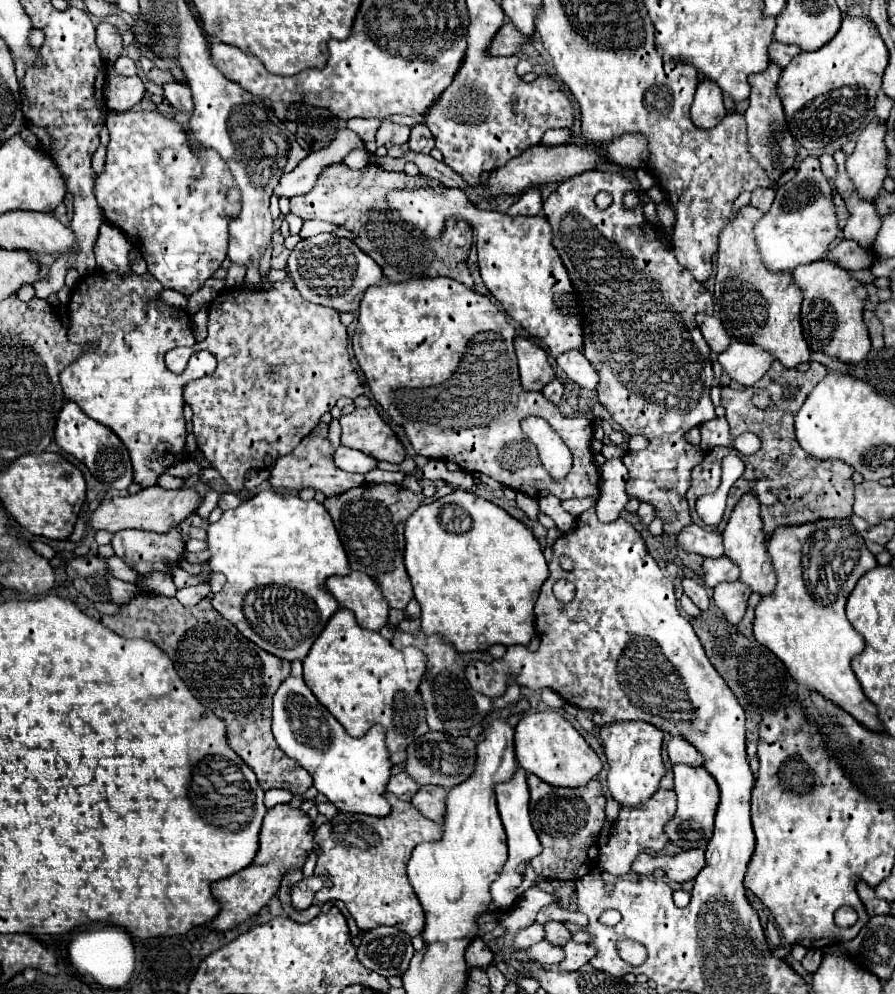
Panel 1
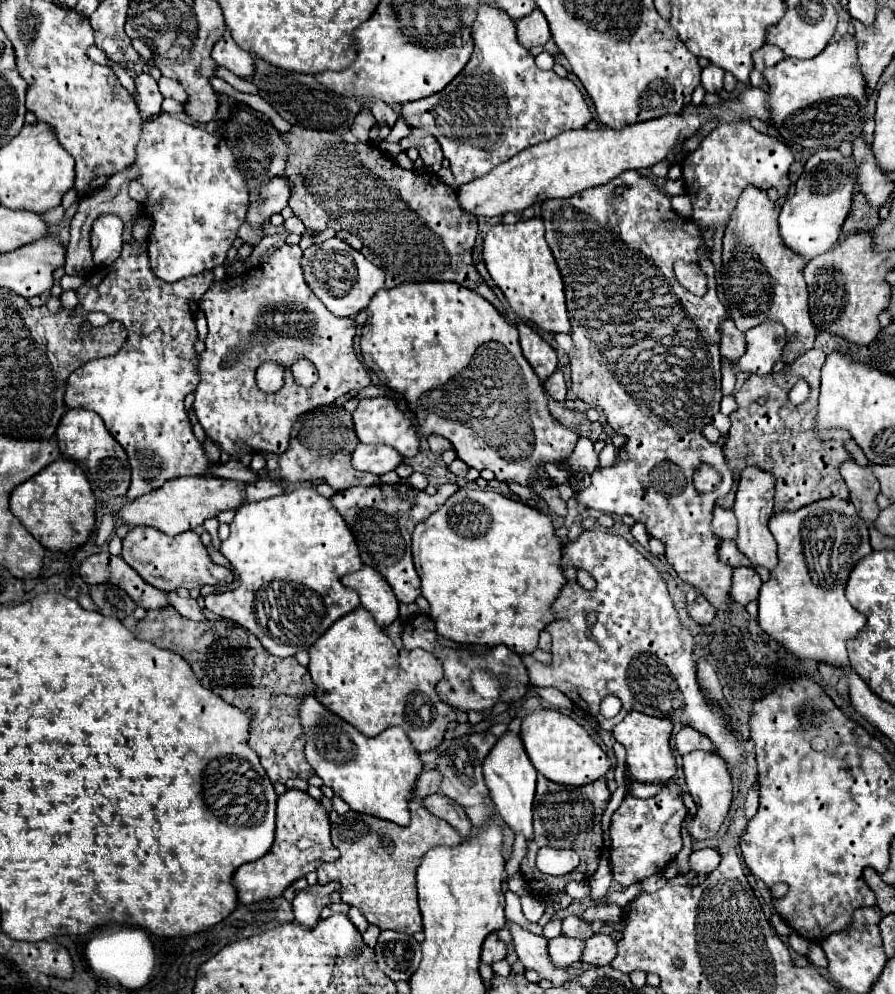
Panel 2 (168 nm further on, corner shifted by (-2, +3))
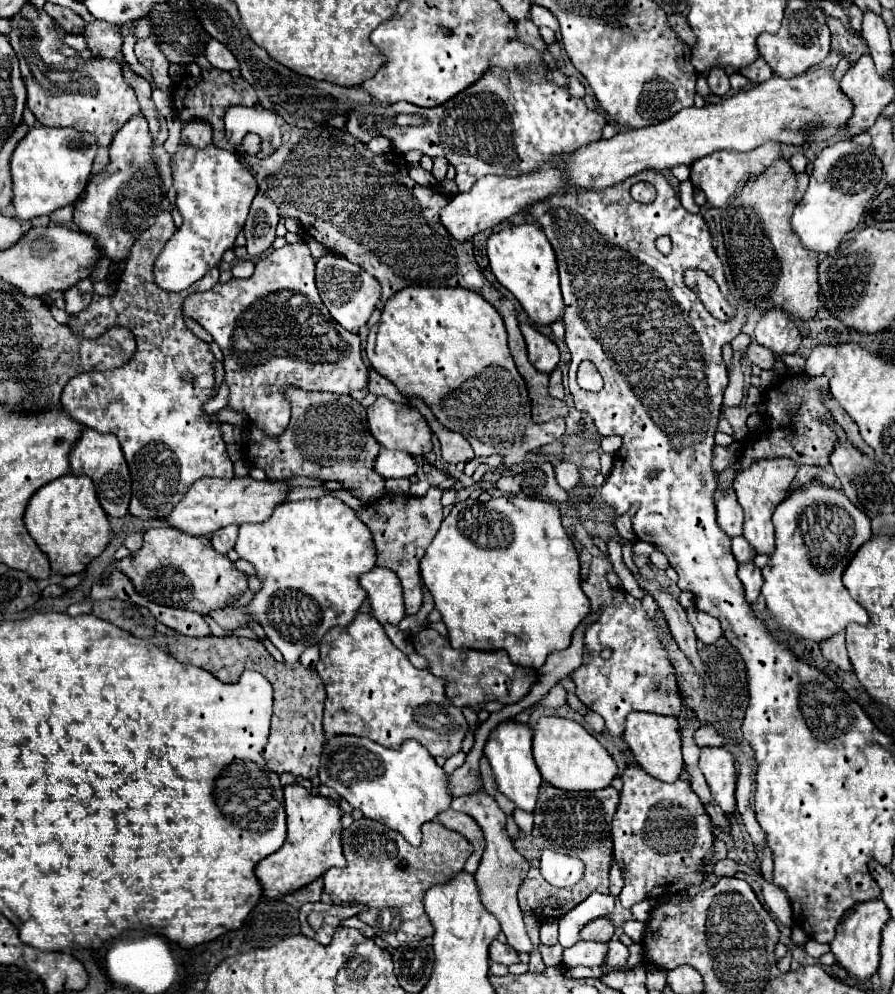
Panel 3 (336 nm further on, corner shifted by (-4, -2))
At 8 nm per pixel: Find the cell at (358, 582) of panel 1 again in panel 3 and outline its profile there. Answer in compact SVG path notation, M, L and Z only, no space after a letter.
M375 567L359 577L359 585L367 591L371 615L377 617L381 625L397 625L405 617L401 583L393 571Z

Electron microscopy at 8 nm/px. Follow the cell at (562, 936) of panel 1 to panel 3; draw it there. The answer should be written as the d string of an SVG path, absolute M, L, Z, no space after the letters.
M593 919L593 923L587 923L581 929L581 939L585 941L597 941L597 943L607 943L613 935L613 925L609 919Z

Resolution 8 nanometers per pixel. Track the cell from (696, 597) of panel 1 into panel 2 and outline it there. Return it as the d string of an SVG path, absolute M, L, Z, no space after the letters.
M701 594L695 598L693 604L687 604L687 612L689 612L689 616L691 616L697 624L701 624L701 626L711 624L713 618L715 618L715 608L713 608L713 606L707 602L707 598L703 598Z

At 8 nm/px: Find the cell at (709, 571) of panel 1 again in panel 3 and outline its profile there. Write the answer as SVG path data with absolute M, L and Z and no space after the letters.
M733 537L731 539L731 549L733 549L733 555L735 555L735 561L739 565L743 563L751 563L755 559L755 551L749 543L745 543L745 537Z

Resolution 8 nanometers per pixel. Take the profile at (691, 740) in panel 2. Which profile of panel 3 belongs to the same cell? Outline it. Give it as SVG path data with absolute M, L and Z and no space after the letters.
M701 725L693 735L697 747L721 747L725 743L725 737L715 731L713 725Z

